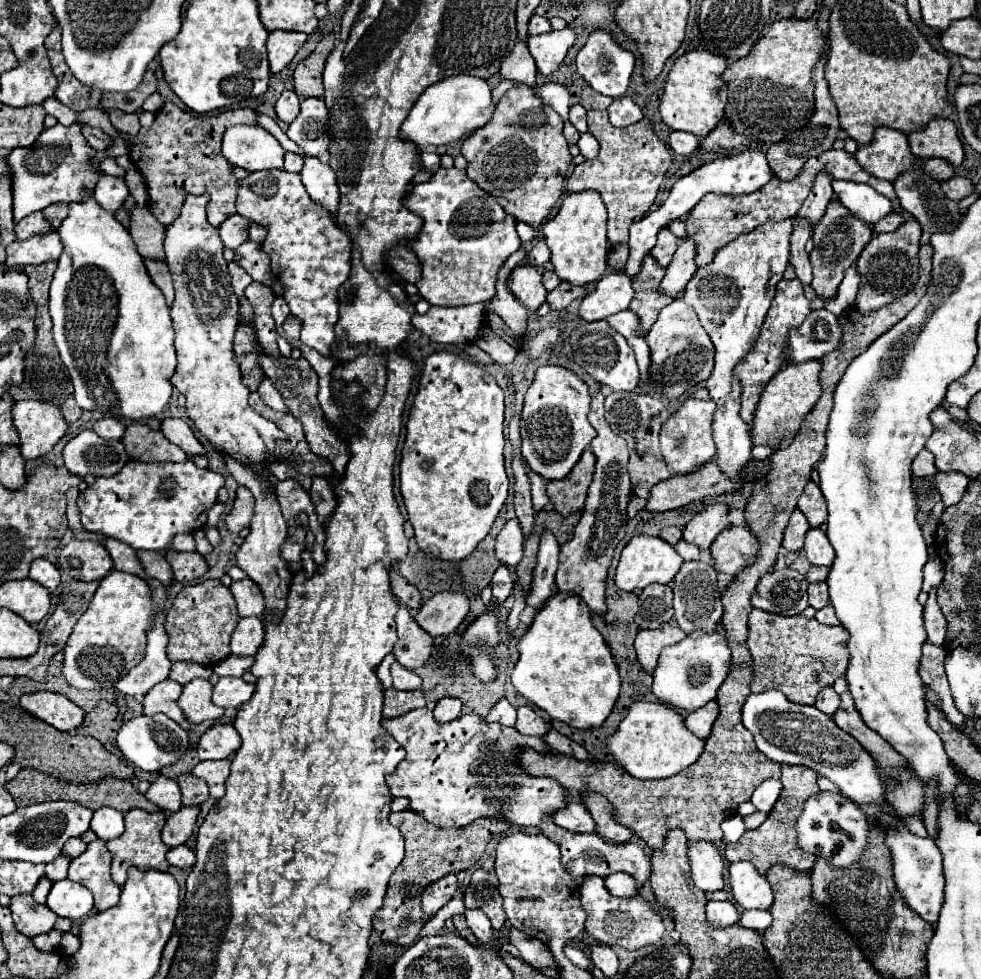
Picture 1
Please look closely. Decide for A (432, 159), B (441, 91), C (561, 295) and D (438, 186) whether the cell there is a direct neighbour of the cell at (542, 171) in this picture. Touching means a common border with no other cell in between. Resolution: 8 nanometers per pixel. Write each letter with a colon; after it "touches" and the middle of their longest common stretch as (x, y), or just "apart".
A: apart
B: touches (482, 125)
C: apart
D: touches (491, 195)

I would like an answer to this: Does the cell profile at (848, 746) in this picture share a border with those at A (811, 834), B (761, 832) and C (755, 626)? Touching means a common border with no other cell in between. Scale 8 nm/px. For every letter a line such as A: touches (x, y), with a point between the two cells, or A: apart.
A: touches (847, 797)
B: touches (802, 765)
C: touches (784, 696)

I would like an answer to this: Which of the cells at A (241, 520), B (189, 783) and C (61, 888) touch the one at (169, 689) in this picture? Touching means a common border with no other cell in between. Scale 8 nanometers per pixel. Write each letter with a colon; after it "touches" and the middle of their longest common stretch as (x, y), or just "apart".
A: apart
B: apart
C: apart

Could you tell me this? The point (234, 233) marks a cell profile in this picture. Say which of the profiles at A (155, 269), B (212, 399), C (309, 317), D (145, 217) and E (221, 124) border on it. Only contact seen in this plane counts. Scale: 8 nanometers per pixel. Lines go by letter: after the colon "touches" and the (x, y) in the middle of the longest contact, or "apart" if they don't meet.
A: apart
B: touches (220, 237)
C: touches (244, 217)
D: apart
E: touches (226, 219)

